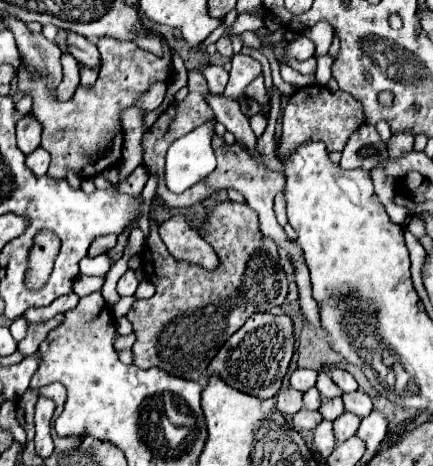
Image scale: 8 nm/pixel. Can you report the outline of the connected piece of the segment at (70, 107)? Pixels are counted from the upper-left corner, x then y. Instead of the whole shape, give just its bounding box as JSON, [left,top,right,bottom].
[4,14,172,178]

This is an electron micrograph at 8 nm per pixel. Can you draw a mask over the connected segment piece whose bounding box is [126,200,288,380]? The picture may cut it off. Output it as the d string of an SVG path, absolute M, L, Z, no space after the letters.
M226 200L212 206L198 232L212 244L220 260L212 272L206 272L198 264L176 260L158 234L158 222L154 222L154 218L150 220L150 234L146 238L148 254L144 248L142 272L144 278L156 286L156 294L148 300L136 300L126 314L136 336L132 346L134 364L142 370L156 366L186 380L200 380L212 356L216 356L228 336L232 336L248 316L268 312L286 300L288 280L278 264L278 248L272 240L262 236L258 216L248 204Z

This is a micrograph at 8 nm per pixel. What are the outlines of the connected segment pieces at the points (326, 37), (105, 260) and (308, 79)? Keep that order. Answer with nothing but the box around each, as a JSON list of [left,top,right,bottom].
[[302,20,334,56],[80,254,112,276],[279,62,315,88]]

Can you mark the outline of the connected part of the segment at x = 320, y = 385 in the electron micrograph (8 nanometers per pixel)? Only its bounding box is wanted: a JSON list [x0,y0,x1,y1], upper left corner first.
[316,372,344,400]

